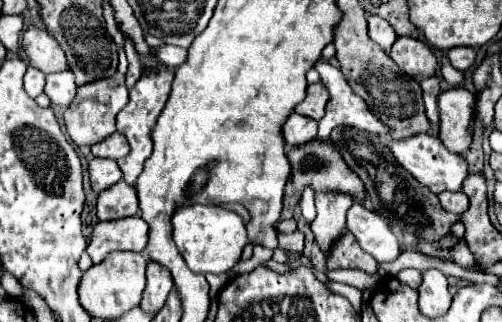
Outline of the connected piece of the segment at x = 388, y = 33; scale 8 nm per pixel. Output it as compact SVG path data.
M369 16L367 22L369 22L369 38L387 52L389 46L393 46L393 42L397 40L393 26L385 18L379 18L379 16Z

